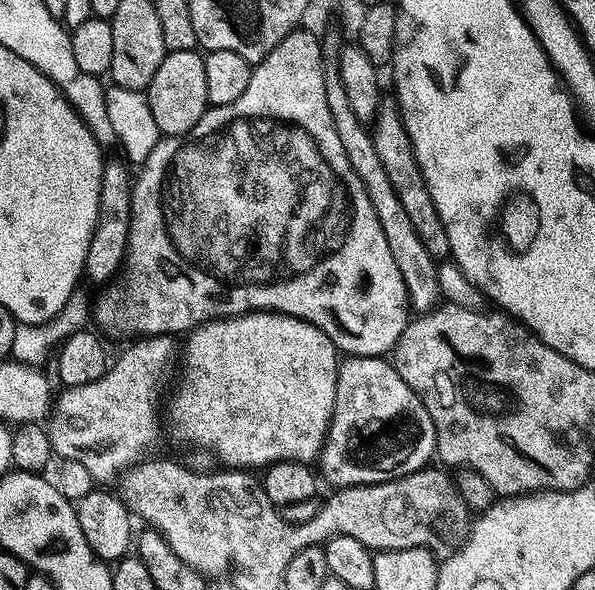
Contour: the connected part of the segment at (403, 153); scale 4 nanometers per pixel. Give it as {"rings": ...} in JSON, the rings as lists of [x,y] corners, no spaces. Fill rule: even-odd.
{"rings":[[[384,101],[379,113],[375,115],[371,139],[377,148],[377,156],[381,156],[381,164],[389,176],[389,184],[393,184],[393,192],[397,192],[401,204],[409,215],[413,228],[417,228],[417,237],[425,244],[425,252],[433,256],[436,263],[442,264],[451,258],[449,248],[449,232],[445,232],[445,224],[441,224],[441,216],[437,216],[437,208],[433,204],[433,196],[429,196],[429,188],[421,176],[421,168],[415,159],[413,144],[409,140],[409,132],[405,132],[403,118],[399,115],[399,107],[394,101]]]}

